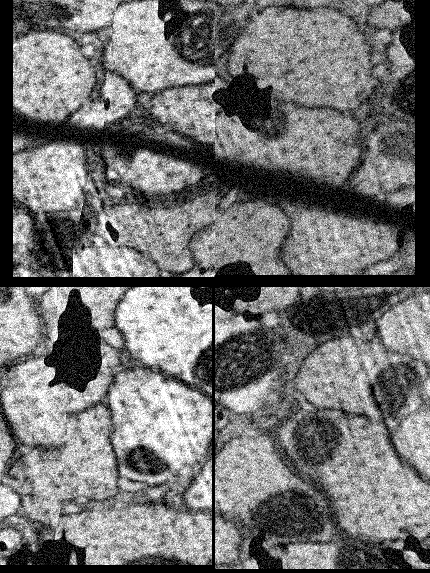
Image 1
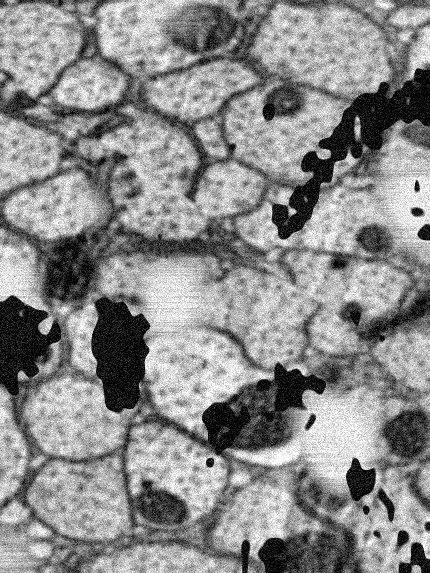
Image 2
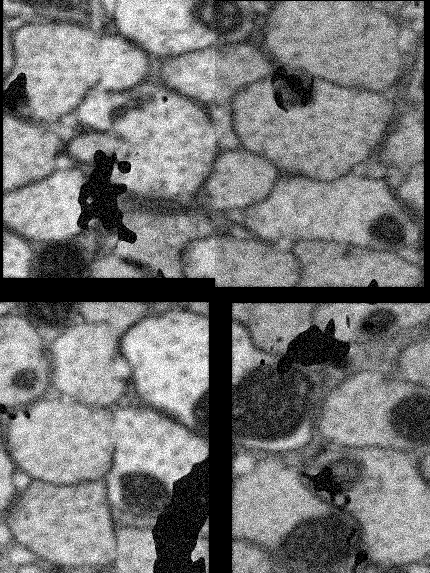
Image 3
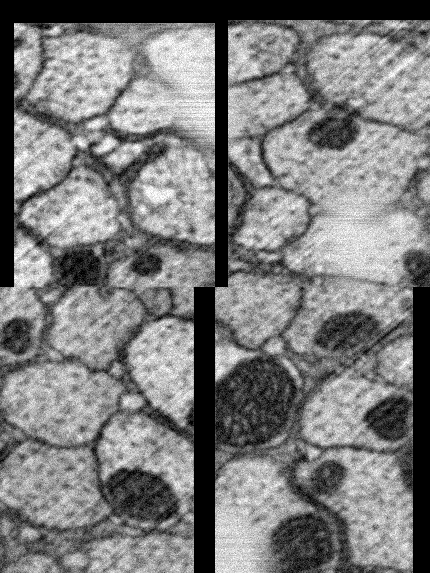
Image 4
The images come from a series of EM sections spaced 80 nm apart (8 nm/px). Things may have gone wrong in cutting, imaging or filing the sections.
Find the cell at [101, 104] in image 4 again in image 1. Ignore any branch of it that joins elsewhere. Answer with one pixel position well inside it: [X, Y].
[40, 80]

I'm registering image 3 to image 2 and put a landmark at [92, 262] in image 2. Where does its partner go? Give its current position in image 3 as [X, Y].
[83, 264]

